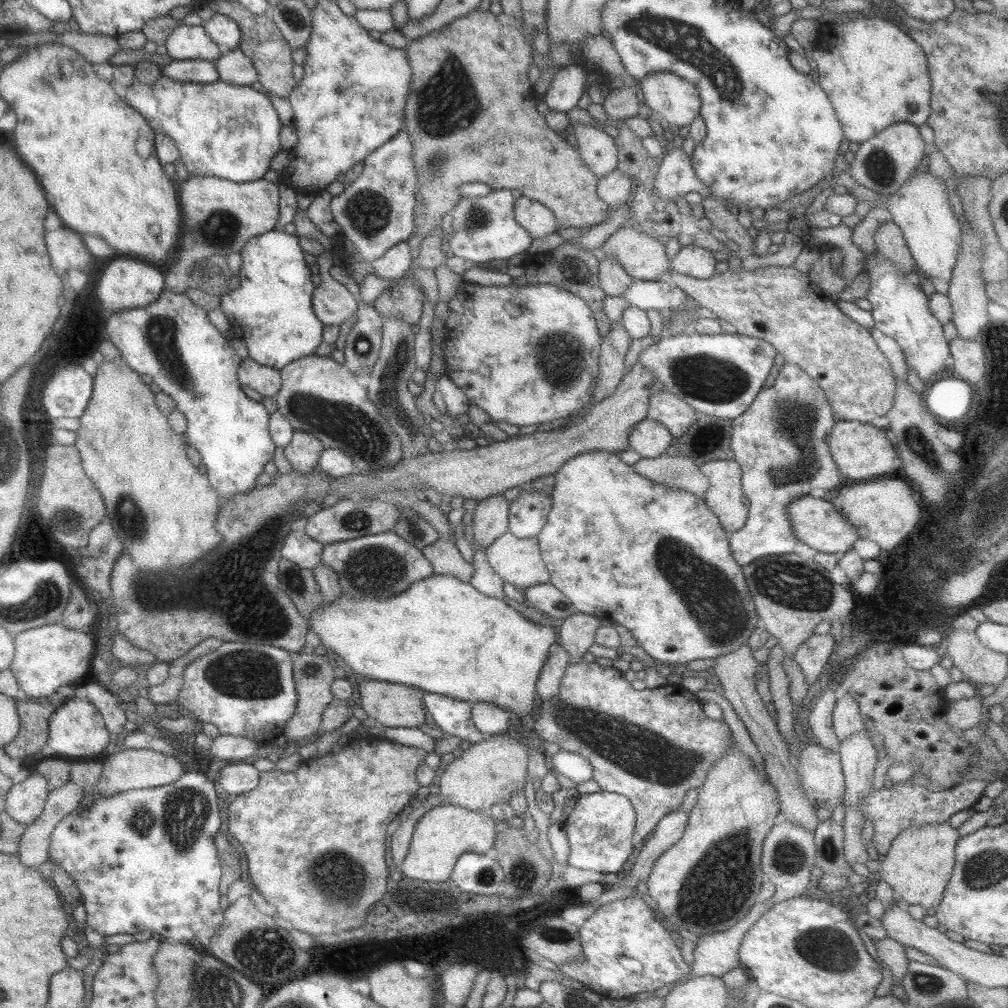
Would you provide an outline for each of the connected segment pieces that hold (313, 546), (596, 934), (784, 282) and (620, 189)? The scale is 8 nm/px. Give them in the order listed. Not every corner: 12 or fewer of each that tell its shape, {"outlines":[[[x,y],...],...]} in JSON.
{"outlines":[[[305,530],[290,531],[282,557],[313,570],[321,564],[324,545]],[[637,894],[579,928],[584,958],[554,966],[607,999],[688,976]],[[793,266],[676,286],[820,384],[836,416],[892,410],[870,329]],[[616,168],[599,178],[598,197],[615,210],[626,204],[632,178]]]}

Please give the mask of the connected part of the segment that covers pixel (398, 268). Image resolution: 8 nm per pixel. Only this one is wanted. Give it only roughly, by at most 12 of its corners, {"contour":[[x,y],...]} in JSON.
{"contour":[[408,240],[371,262],[375,276],[398,280],[410,271]]}

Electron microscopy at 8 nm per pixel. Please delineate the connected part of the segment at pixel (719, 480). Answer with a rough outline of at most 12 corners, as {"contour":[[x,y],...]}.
{"contour":[[740,464],[699,468],[710,482],[706,505],[729,533],[749,515]]}

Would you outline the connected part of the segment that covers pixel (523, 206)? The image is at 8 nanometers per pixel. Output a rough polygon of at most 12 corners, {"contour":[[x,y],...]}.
{"contour":[[523,195],[514,215],[532,240],[560,228],[544,204]]}

